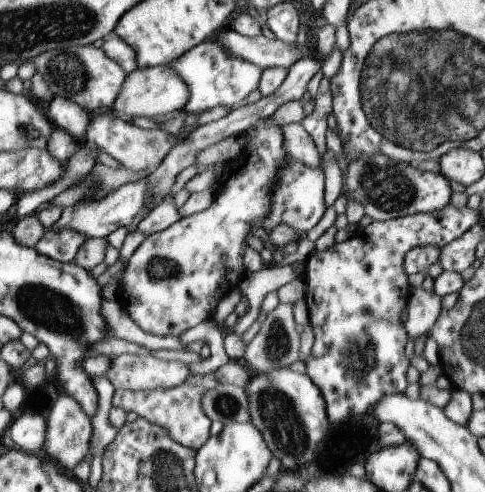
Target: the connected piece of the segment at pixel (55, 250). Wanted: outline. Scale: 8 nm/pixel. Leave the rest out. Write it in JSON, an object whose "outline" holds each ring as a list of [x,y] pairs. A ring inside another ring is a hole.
{"outline":[[[47,230],[42,236],[42,240],[36,244],[35,249],[38,254],[60,262],[60,264],[72,263],[76,252],[84,244],[86,236],[74,232],[74,230]]]}

